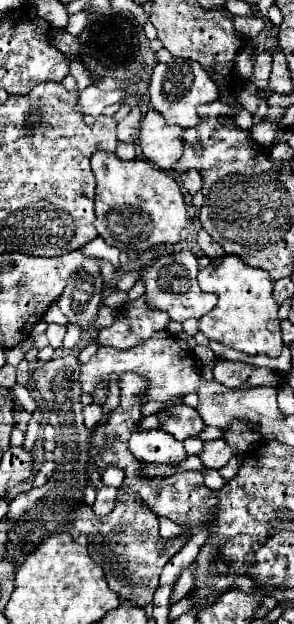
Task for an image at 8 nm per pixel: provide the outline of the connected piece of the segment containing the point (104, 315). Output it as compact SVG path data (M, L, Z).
M102 305L98 311L96 320L94 322L94 327L97 330L100 330L104 327L109 327L113 324L114 319L115 310L105 305Z

